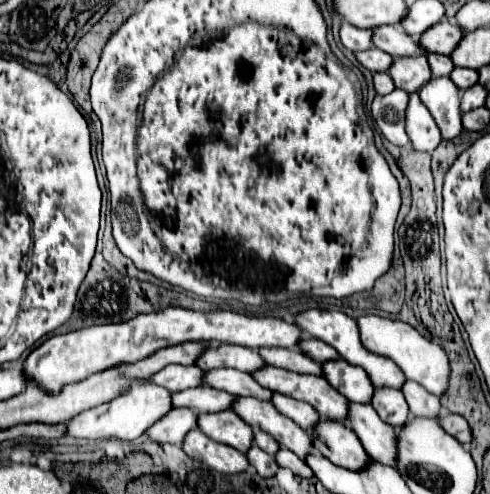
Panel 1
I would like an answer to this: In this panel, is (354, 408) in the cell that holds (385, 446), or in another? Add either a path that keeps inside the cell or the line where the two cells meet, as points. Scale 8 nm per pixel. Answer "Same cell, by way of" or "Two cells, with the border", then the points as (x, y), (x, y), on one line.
Same cell, by way of (370, 420)

